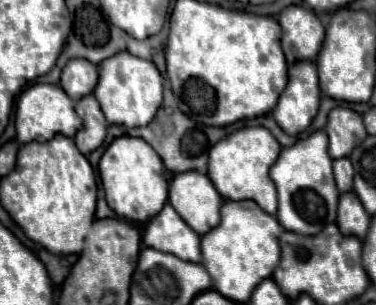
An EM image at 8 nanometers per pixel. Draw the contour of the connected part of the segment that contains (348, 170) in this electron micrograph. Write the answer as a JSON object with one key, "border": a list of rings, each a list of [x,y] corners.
{"border":[[[344,157],[344,159],[333,160],[333,175],[340,193],[348,193],[352,191],[352,177],[354,177],[354,169],[352,163]]]}

